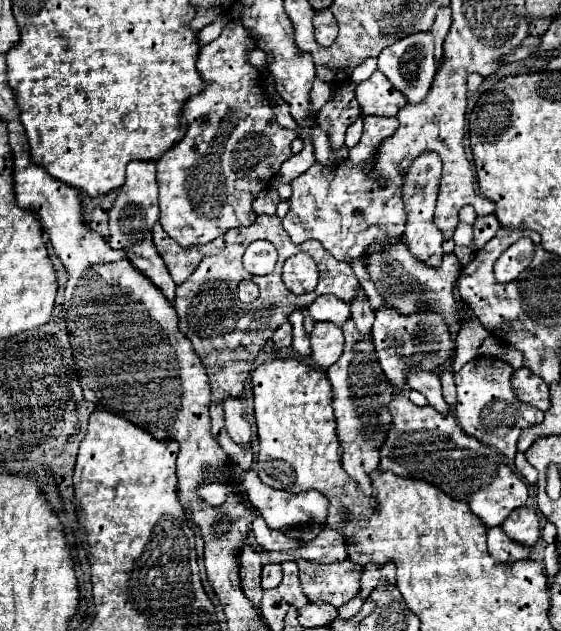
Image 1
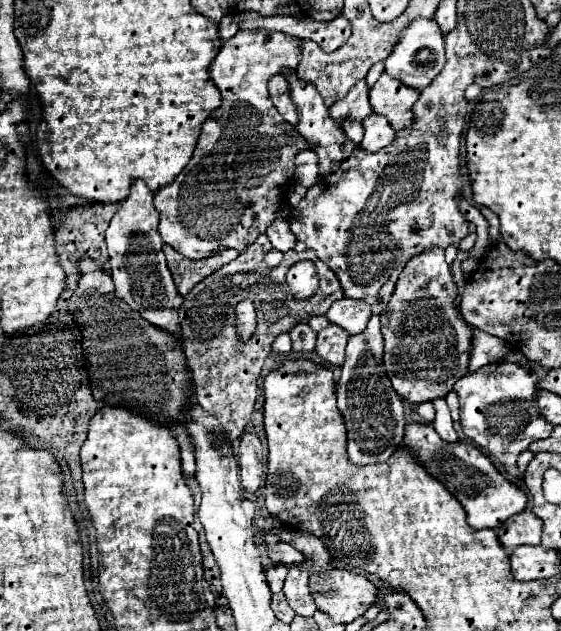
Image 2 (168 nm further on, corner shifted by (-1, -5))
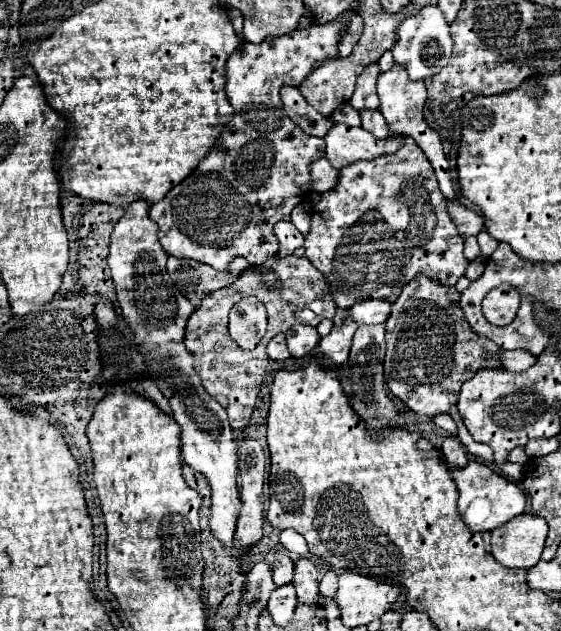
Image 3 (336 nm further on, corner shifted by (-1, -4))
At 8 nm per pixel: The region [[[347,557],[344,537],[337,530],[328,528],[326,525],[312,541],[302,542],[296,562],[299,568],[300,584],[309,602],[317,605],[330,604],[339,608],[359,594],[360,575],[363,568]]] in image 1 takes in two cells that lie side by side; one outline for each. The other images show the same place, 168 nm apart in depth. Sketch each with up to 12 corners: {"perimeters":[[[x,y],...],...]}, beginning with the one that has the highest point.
{"perimeters":[[[325,525],[297,559],[329,564],[347,557],[342,534]],[[350,559],[296,562],[311,603],[339,608],[360,592]]]}

